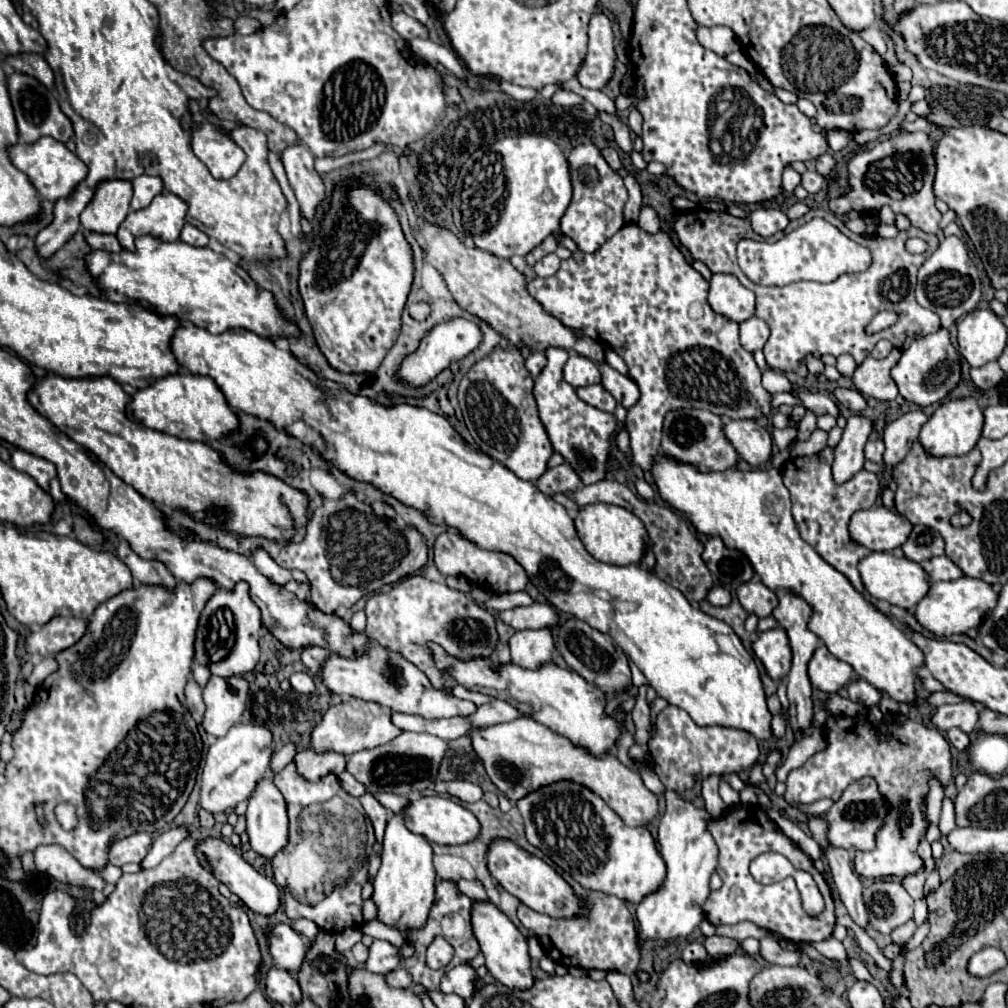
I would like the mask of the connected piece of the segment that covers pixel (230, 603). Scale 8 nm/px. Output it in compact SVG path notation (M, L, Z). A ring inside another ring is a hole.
M238 582L234 590L218 588L212 598L206 602L198 630L194 640L194 660L202 666L208 666L212 676L232 678L232 676L246 676L254 670L260 658L260 610L248 596L246 582Z

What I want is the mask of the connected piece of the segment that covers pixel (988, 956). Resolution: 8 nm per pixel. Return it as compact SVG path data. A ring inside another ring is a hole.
M984 948L968 960L968 974L972 974L974 978L988 978L996 970L1002 970L1004 966L1006 966L1006 956L1002 950Z

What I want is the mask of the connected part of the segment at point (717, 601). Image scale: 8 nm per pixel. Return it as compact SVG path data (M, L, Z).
M716 586L716 588L712 588L712 590L710 590L708 600L710 600L714 606L728 606L728 602L730 602L732 598L730 598L730 592L728 592L726 588Z

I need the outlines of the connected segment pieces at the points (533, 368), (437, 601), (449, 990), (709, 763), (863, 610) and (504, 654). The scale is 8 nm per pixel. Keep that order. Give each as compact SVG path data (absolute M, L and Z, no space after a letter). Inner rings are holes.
M532 352L530 354L530 358L526 360L526 368L532 374L532 378L536 378L540 374L540 370L544 368L544 362L546 362L546 358L544 358L542 352Z
M412 574L402 578L394 584L392 590L374 594L366 602L366 634L370 642L378 642L380 646L402 654L406 660L416 664L432 682L432 686L442 688L442 672L432 664L430 650L426 642L438 642L448 654L458 658L484 658L490 656L494 650L494 644L498 640L496 628L494 628L494 616L488 614L482 606L478 606L472 598L468 598L460 590L452 590L446 584L438 584L432 580L422 578L420 574ZM460 620L474 620L482 628L478 630L478 636L472 640L462 640L456 636L456 622Z
M460 964L452 970L448 970L442 978L440 990L444 994L458 994L460 998L464 998L466 1002L472 998L474 990L476 990L476 974L468 964Z
M666 706L658 714L656 736L648 742L648 750L652 756L654 772L668 790L676 792L692 788L700 776L750 770L760 758L758 740L748 732L722 726L700 728L692 722L692 718L684 710L676 706Z
M658 456L656 464L652 468L652 474L656 478L656 486L664 500L670 502L670 506L686 512L692 518L692 524L700 534L720 536L728 548L740 550L748 556L750 564L754 566L754 572L760 576L762 584L766 584L770 590L786 588L796 594L800 594L810 606L812 606L812 618L808 622L808 628L824 640L828 650L838 658L848 662L858 676L868 680L872 686L876 686L882 692L888 692L898 702L912 702L914 700L914 684L918 680L916 668L922 666L924 656L918 650L918 646L884 614L880 614L872 602L868 602L860 592L852 588L848 578L834 570L828 562L822 560L822 556L800 538L798 528L792 518L792 502L790 492L782 482L782 474L776 468L760 468L760 470L728 470L728 472L716 472L716 474L700 474L694 466L678 464L666 456Z
M508 642L499 644L494 650L494 658L492 659L492 668L498 668L500 664L511 662L510 649Z

